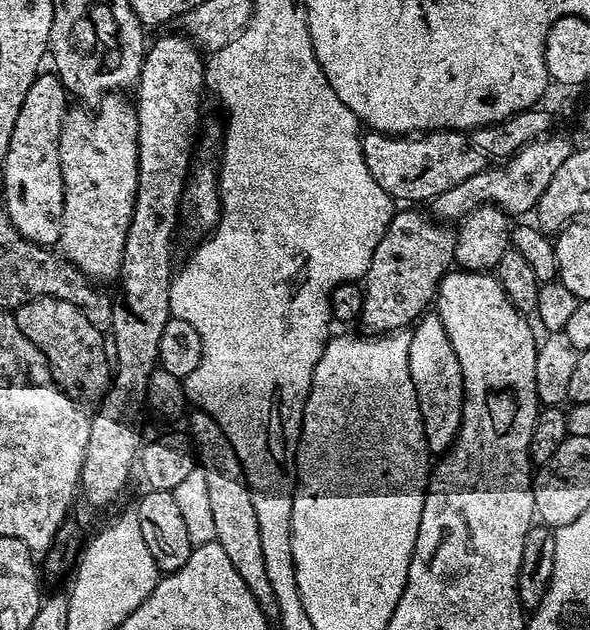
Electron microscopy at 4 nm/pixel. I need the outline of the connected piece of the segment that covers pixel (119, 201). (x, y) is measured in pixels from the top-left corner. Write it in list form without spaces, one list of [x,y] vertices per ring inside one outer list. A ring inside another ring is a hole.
[[[107,96],[94,107],[95,115],[90,118],[87,114],[66,115],[63,130],[59,133],[59,171],[63,177],[63,223],[61,224],[61,236],[57,246],[67,261],[73,265],[92,283],[104,284],[110,280],[118,279],[119,267],[123,265],[123,253],[125,252],[125,240],[131,223],[131,213],[135,207],[135,193],[137,192],[137,180],[139,179],[139,122],[135,119],[135,108],[130,101],[126,102],[123,96]]]

